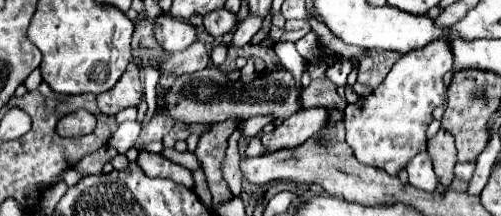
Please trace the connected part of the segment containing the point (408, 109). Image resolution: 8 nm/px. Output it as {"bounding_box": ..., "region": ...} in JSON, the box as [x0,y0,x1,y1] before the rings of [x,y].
{"bounding_box":[345,39,453,175],"region":[[[449,39],[427,43],[417,51],[405,53],[385,81],[369,95],[361,97],[359,103],[347,105],[345,127],[347,143],[355,157],[365,165],[385,169],[389,175],[397,175],[413,155],[425,151],[425,131],[433,121],[433,109],[445,103],[443,75],[453,67],[453,51],[449,51]]]}

